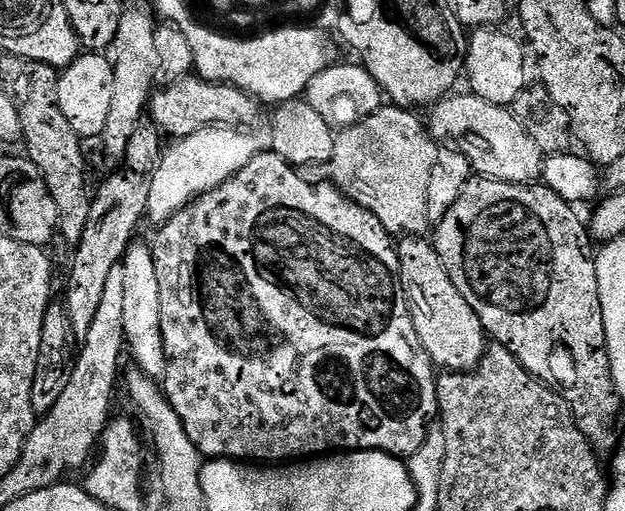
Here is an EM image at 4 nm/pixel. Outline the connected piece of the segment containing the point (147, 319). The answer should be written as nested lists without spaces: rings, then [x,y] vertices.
[[[135,240],[128,246],[121,259],[123,274],[124,338],[137,363],[135,365],[146,376],[155,379],[166,374],[163,332],[160,331],[160,287],[157,282],[153,250],[149,244]]]

